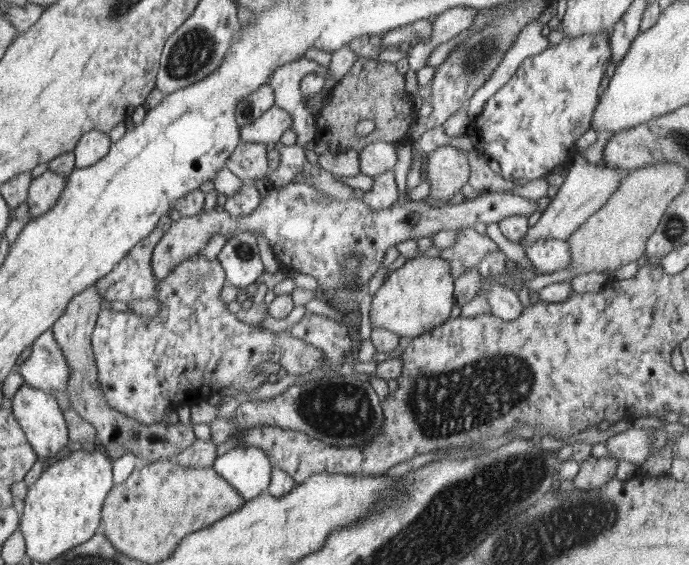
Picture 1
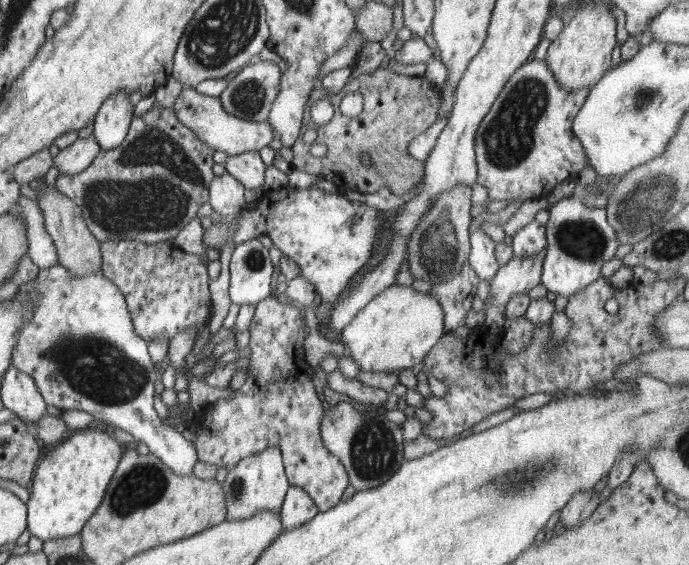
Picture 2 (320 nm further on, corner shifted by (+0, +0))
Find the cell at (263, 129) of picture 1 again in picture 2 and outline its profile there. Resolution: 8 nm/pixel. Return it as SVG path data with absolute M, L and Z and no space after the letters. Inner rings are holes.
M183 87L172 108L178 120L215 151L225 152L229 156L243 152L261 151L270 144L275 132L268 120L250 122L232 116L223 109L219 97L210 97L198 93L190 87Z

